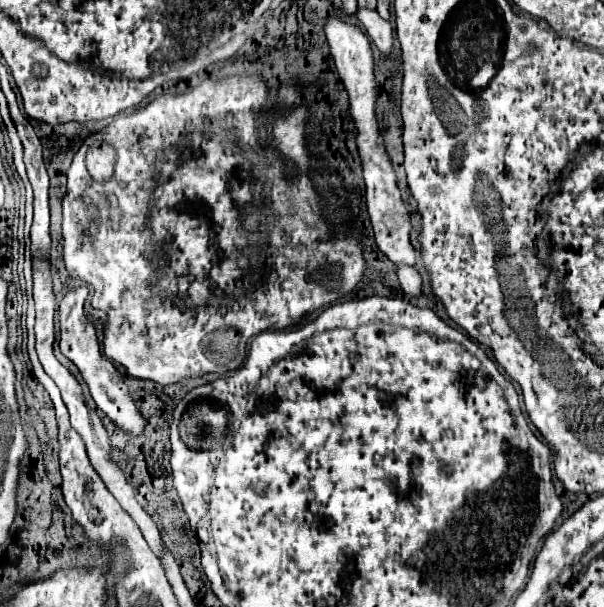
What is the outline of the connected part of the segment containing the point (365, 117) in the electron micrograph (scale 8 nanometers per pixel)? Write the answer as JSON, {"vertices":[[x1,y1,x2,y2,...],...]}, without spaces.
{"vertices":[[338,17,326,19,326,37,328,45,340,75,340,81,344,83,350,99,350,115,356,125,356,145,364,169,364,181,366,181,366,199,368,199,368,215,374,229,374,239,378,249,396,265,416,265,416,249,410,241,410,211,406,209,398,179,394,173,394,167,390,163,390,157,386,153,384,141,380,139,380,125,376,119,376,79,374,79,374,59,368,37,362,33,360,27,346,23]]}

